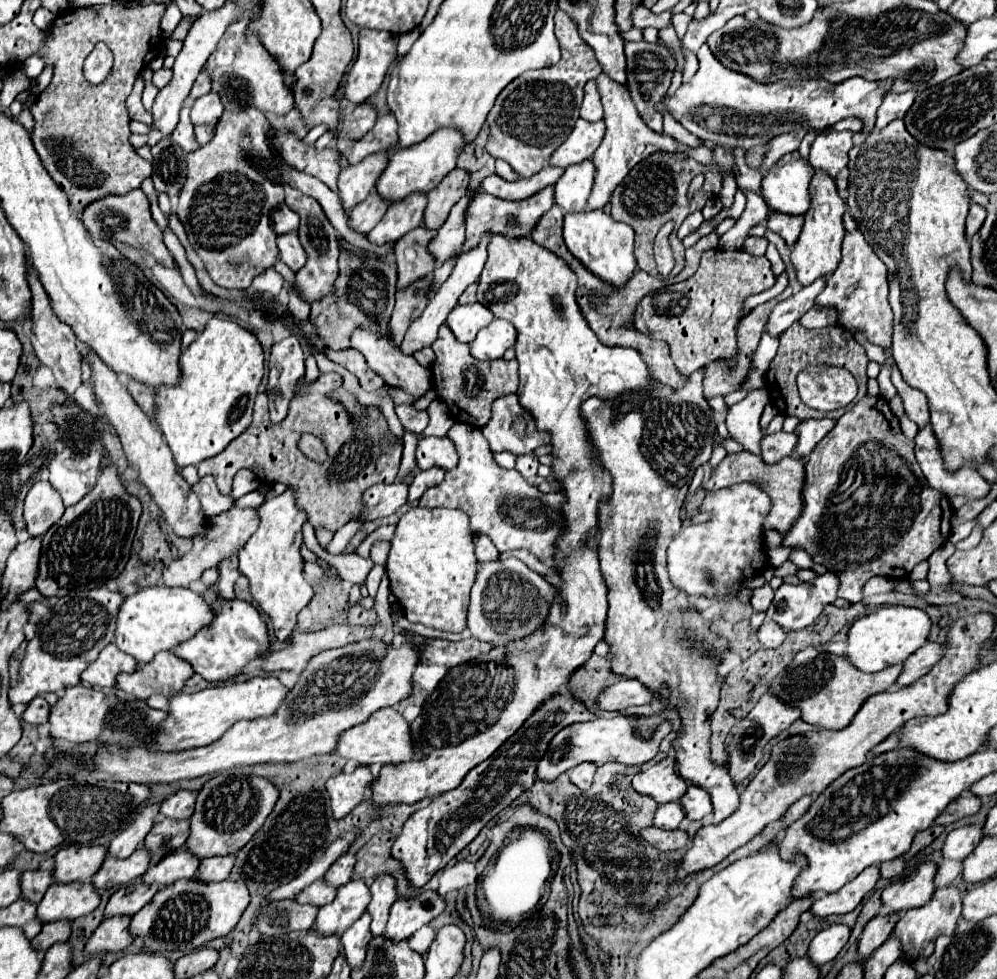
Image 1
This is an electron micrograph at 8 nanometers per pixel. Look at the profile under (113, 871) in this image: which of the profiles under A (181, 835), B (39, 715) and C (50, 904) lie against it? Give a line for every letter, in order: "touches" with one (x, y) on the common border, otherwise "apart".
A: touches (148, 851)
B: apart
C: touches (95, 887)

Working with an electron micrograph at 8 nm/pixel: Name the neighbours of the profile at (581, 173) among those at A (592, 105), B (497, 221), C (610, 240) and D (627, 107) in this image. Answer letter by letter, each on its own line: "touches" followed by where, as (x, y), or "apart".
A: apart
B: touches (553, 194)
C: touches (574, 212)
D: touches (593, 182)

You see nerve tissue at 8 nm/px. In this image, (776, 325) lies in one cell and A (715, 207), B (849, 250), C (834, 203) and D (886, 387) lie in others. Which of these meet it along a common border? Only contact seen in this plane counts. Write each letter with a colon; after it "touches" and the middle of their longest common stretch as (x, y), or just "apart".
A: apart
B: touches (821, 291)
C: touches (814, 280)
D: apart

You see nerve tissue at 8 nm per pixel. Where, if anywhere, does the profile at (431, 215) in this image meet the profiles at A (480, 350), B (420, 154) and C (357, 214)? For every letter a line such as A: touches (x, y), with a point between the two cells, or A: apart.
A: apart
B: touches (441, 179)
C: apart

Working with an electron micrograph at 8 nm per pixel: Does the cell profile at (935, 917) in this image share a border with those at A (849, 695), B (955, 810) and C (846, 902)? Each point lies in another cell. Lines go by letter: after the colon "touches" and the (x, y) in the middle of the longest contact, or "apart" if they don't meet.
A: apart
B: apart
C: apart

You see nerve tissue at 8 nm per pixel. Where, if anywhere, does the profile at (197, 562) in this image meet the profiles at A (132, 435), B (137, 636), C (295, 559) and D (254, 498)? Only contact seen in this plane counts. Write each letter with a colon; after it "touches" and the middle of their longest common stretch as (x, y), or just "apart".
A: touches (203, 529)
B: touches (172, 586)
C: touches (250, 536)
D: touches (244, 507)

